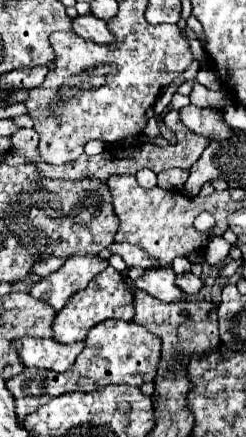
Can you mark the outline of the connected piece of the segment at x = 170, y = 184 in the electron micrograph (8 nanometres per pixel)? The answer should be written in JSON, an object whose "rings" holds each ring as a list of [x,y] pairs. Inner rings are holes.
{"rings":[[[165,170],[161,174],[157,174],[159,178],[159,186],[167,188],[167,190],[181,190],[183,184],[187,182],[187,170]]]}

